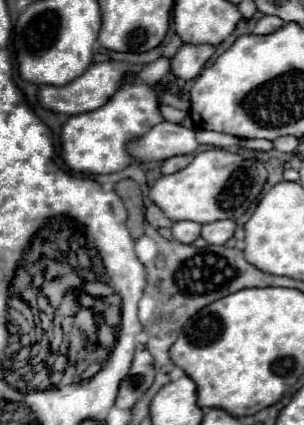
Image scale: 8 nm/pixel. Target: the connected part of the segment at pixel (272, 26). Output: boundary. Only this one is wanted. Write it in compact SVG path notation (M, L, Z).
M262 16L262 18L256 22L254 34L272 34L272 32L280 30L282 26L284 26L284 22L282 22L278 16Z

